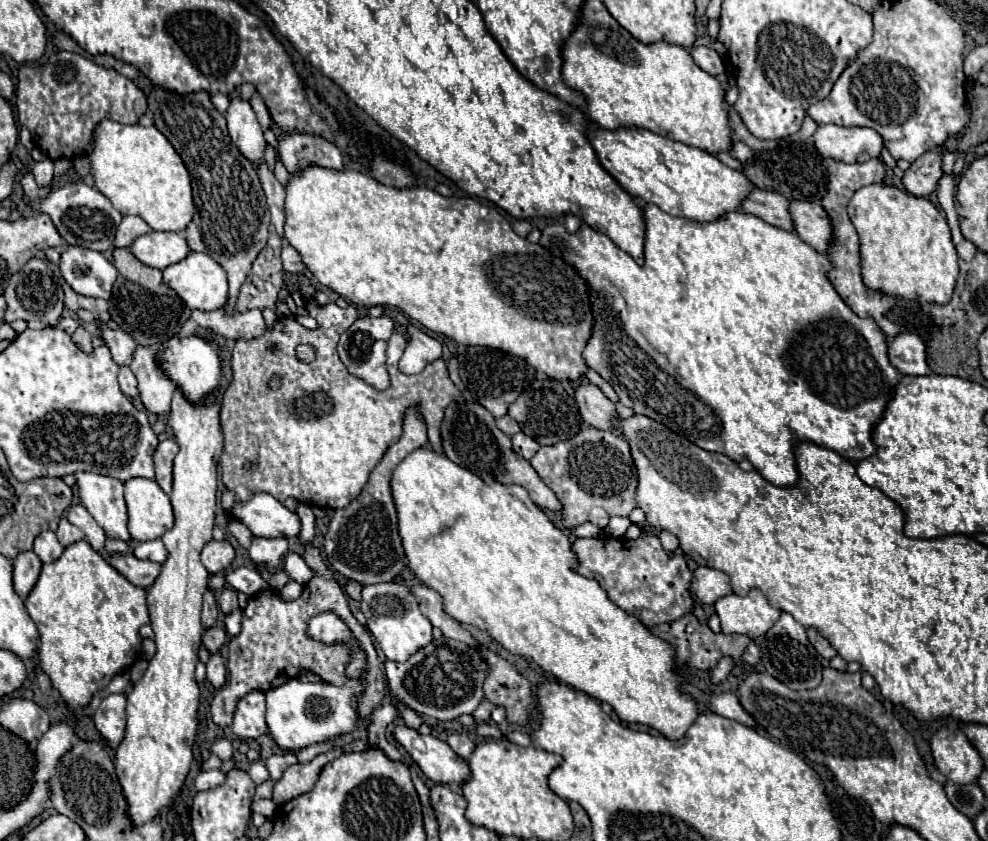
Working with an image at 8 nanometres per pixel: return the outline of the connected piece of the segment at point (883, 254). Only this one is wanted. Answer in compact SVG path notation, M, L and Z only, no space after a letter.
M870 184L850 198L848 216L860 238L860 274L868 288L904 300L950 302L958 278L958 254L944 214L928 198L916 198L886 184Z

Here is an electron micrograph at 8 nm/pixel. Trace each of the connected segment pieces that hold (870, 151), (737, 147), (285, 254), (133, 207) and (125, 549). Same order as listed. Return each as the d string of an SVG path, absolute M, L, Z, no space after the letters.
M820 124L814 132L816 150L832 160L852 164L878 158L884 148L882 136L872 128L846 128L836 124Z
M734 142L730 148L730 156L734 156L736 160L744 162L744 160L752 160L752 150L744 144L744 142Z
M284 244L284 246L282 246L282 254L280 254L280 258L282 258L282 266L284 266L286 272L302 274L302 272L306 270L306 266L304 266L302 260L300 260L300 254L298 254L290 244Z
M102 120L94 128L92 152L88 154L88 160L92 166L94 186L108 196L118 212L140 216L152 230L172 230L176 234L182 234L188 220L192 220L192 188L188 170L184 168L178 152L172 148L172 144L168 144L166 136L156 126L144 128L140 124L126 126L114 120Z
M108 538L106 540L106 552L108 554L130 554L130 546L122 540L112 540Z

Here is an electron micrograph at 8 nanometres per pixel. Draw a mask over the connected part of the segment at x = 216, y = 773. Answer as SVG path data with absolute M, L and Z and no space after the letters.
M208 770L208 772L200 772L198 778L194 780L196 790L212 790L216 786L220 786L224 782L224 774L220 770Z

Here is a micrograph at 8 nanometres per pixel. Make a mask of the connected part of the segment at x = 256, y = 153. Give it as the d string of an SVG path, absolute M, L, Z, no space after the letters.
M232 96L224 118L228 122L232 142L240 148L240 152L244 152L244 156L248 156L254 164L256 160L264 160L266 140L250 102L240 96Z

